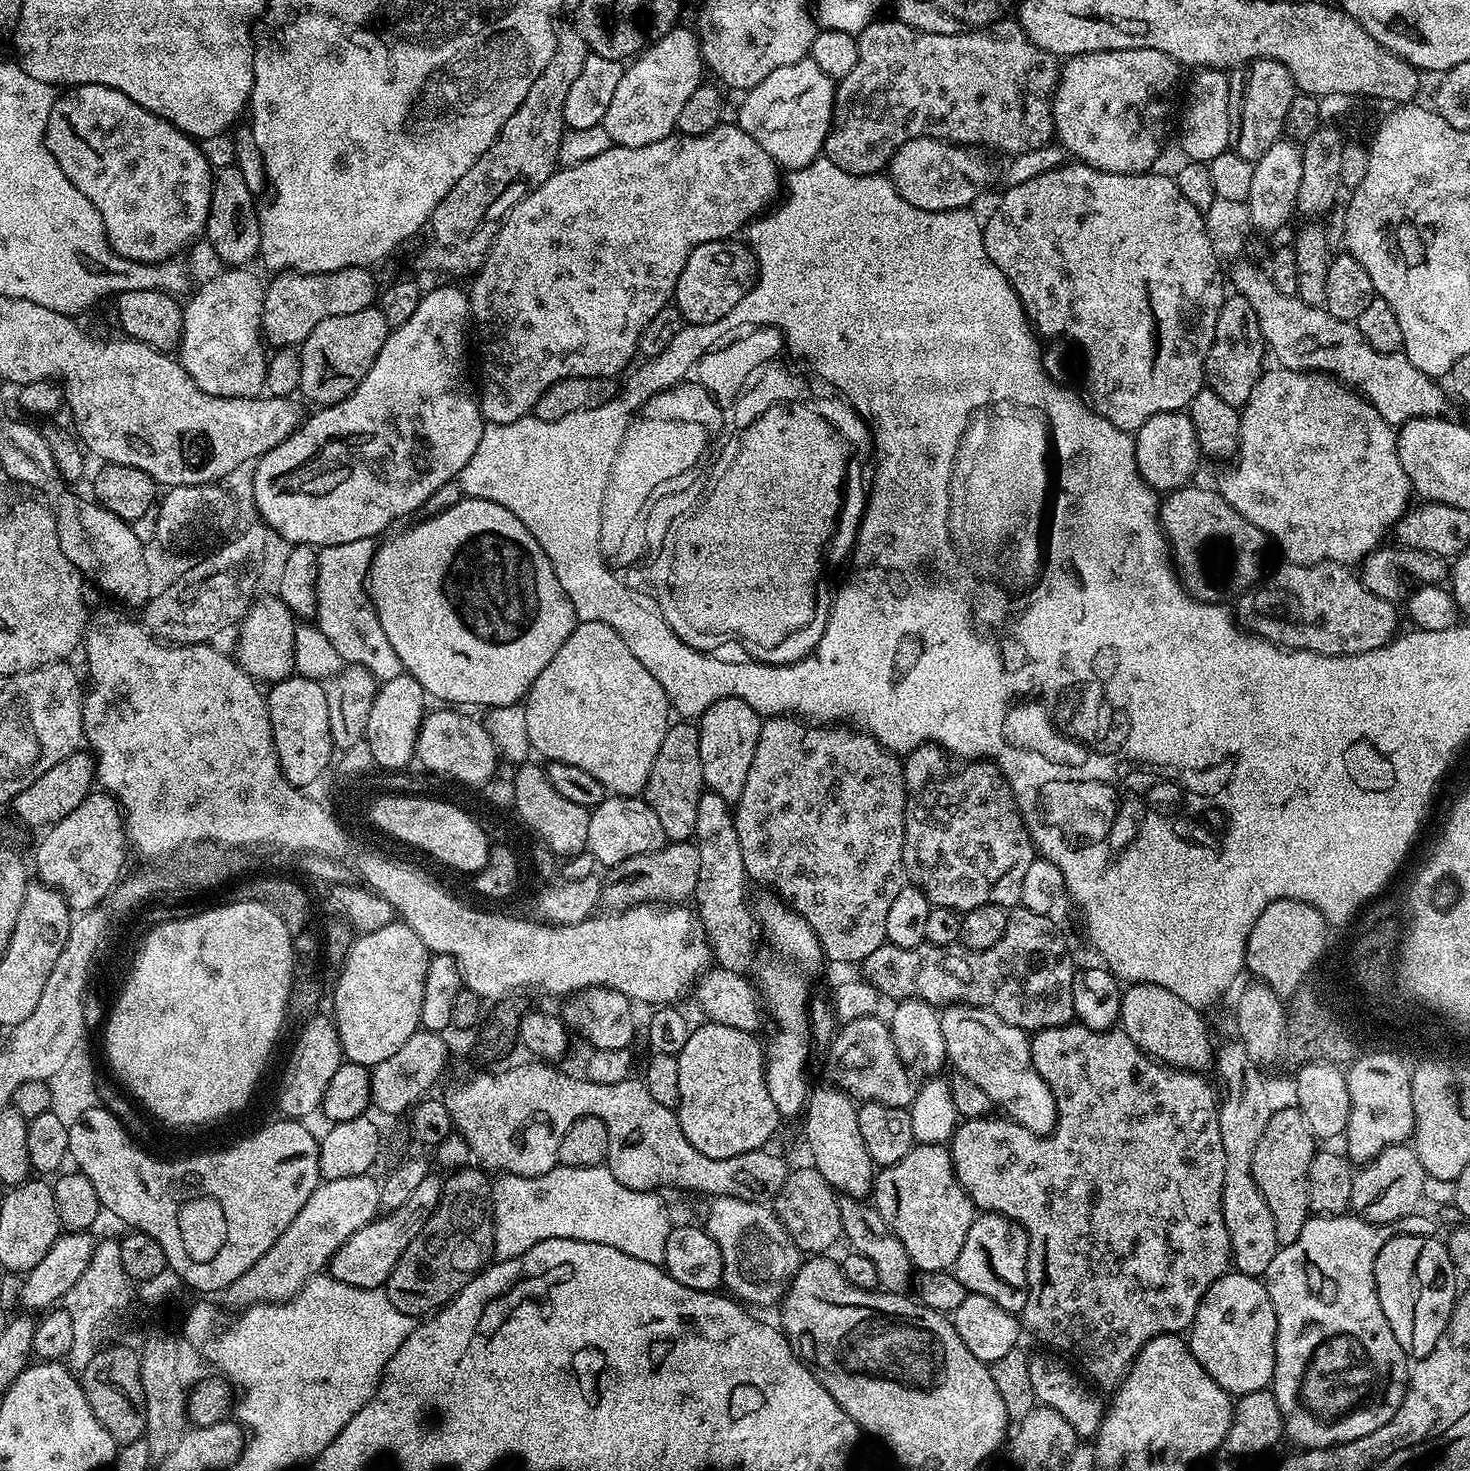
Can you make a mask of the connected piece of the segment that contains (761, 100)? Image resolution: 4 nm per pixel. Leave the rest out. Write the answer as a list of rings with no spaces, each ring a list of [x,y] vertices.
[[[811,58],[794,62],[790,66],[782,66],[774,70],[774,74],[766,74],[758,86],[747,89],[743,93],[744,101],[740,104],[738,123],[770,158],[784,170],[805,168],[811,160],[817,159],[823,153],[828,132],[832,129],[832,107],[836,101],[836,84],[832,77],[826,75]]]

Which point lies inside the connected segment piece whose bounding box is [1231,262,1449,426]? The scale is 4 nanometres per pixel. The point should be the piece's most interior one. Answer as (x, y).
(1306, 339)

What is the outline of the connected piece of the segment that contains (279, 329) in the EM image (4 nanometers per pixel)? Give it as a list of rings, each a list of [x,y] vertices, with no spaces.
[[[343,268],[314,273],[289,270],[275,275],[265,287],[263,313],[260,315],[263,339],[269,345],[272,343],[273,349],[299,346],[318,322],[373,307],[378,300],[378,287],[370,273],[368,268]]]

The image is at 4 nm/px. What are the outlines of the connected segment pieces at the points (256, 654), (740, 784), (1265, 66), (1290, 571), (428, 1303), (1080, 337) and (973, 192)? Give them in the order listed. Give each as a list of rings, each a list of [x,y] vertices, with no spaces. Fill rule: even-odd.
[[[261,595],[249,608],[238,625],[240,637],[236,640],[234,657],[247,664],[264,682],[286,680],[296,672],[297,617],[280,601],[279,595]]]
[[[722,698],[698,718],[705,789],[718,794],[729,806],[736,805],[742,798],[746,774],[750,774],[750,762],[754,762],[761,723],[760,713],[746,706],[742,698]]]
[[[1254,60],[1247,65],[1246,71],[1248,73],[1244,76],[1244,84],[1239,89],[1246,100],[1244,104],[1246,120],[1243,130],[1234,132],[1236,139],[1234,151],[1242,158],[1255,162],[1273,143],[1281,139],[1283,132],[1280,131],[1285,131],[1286,128],[1284,119],[1298,95],[1298,89],[1296,83],[1292,81],[1290,70],[1286,70],[1282,62]]]
[[[1281,563],[1281,568],[1277,572],[1272,572],[1263,577],[1259,582],[1252,585],[1243,593],[1244,596],[1237,602],[1234,607],[1234,616],[1238,621],[1241,629],[1247,630],[1253,636],[1260,636],[1263,640],[1268,640],[1270,643],[1277,646],[1283,646],[1289,650],[1298,652],[1317,652],[1323,656],[1352,656],[1356,652],[1369,652],[1375,648],[1383,648],[1389,640],[1397,635],[1396,629],[1396,608],[1391,604],[1388,598],[1385,598],[1379,592],[1371,592],[1363,585],[1359,575],[1351,567],[1343,564],[1289,564]]]
[[[476,1166],[458,1168],[449,1171],[443,1182],[444,1189],[434,1214],[430,1214],[426,1226],[418,1230],[414,1242],[402,1250],[386,1285],[390,1302],[394,1302],[402,1314],[413,1318],[449,1304],[492,1256],[493,1181],[489,1173]]]
[[[1068,162],[1049,172],[1038,174],[1029,181],[1009,187],[1001,198],[1000,205],[992,212],[989,220],[983,221],[984,245],[986,254],[1002,270],[1002,274],[1012,284],[1012,289],[1018,294],[1020,303],[1030,321],[1031,327],[1037,333],[1041,332],[1048,338],[1063,338],[1073,340],[1084,351],[1084,360],[1088,363],[1088,392],[1092,395],[1091,407],[1102,418],[1106,418],[1118,430],[1135,434],[1140,427],[1159,412],[1179,412],[1187,409],[1192,400],[1205,387],[1204,359],[1212,345],[1214,330],[1218,322],[1218,310],[1222,310],[1226,289],[1220,281],[1220,265],[1207,234],[1205,217],[1186,198],[1182,198],[1182,190],[1178,190],[1175,179],[1171,175],[1155,176],[1155,171],[1134,174],[1114,174],[1091,168],[1088,164]]]
[[[919,136],[898,146],[892,155],[890,179],[896,192],[910,206],[927,212],[949,212],[968,208],[988,188],[992,164],[983,151],[972,146],[950,144],[933,136]]]

